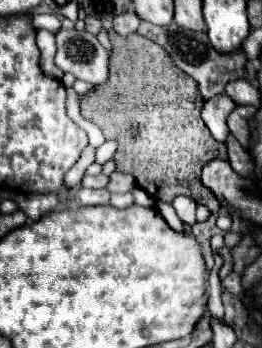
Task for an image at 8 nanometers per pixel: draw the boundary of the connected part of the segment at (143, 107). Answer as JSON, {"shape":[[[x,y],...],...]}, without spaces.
{"shape":[[[110,30],[110,42],[112,54],[108,80],[98,86],[100,94],[92,92],[80,98],[80,112],[86,120],[94,122],[104,132],[106,140],[118,142],[118,150],[114,154],[116,172],[132,174],[138,188],[146,190],[154,200],[172,202],[176,196],[184,194],[208,206],[208,210],[216,214],[220,210],[220,202],[216,200],[216,196],[212,196],[212,192],[208,192],[208,188],[202,186],[200,172],[204,164],[208,164],[208,160],[226,158],[226,146],[222,142],[216,142],[200,120],[202,96],[196,88],[196,82],[190,76],[184,76],[184,72],[180,72],[176,64],[172,64],[172,58],[168,56],[168,52],[164,52],[164,48],[136,32],[130,36],[120,36]]]}

